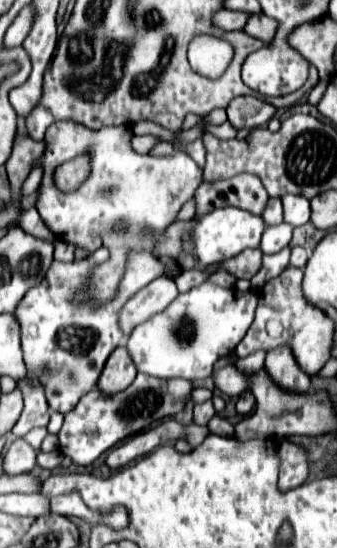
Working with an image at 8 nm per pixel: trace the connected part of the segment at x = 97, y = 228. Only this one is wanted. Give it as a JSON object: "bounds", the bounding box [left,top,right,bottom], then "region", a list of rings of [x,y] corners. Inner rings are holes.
{"bounds":[35,121,203,303],"region":[[[75,121],[53,123],[45,133],[45,151],[35,161],[35,167],[43,169],[43,179],[37,195],[37,211],[47,227],[55,233],[57,239],[73,243],[75,247],[85,247],[89,251],[99,249],[101,245],[111,249],[111,265],[101,265],[93,271],[91,295],[97,303],[109,301],[115,295],[115,287],[121,281],[129,249],[151,251],[151,243],[139,237],[141,227],[151,225],[155,229],[165,229],[175,221],[177,211],[193,199],[195,189],[203,181],[201,167],[183,151],[175,151],[171,157],[151,157],[139,155],[131,147],[133,131],[131,127],[103,127],[91,131]],[[91,151],[91,175],[89,179],[73,193],[63,193],[53,185],[53,171],[59,163],[73,159]],[[115,223],[125,223],[121,233],[115,231]]]}

